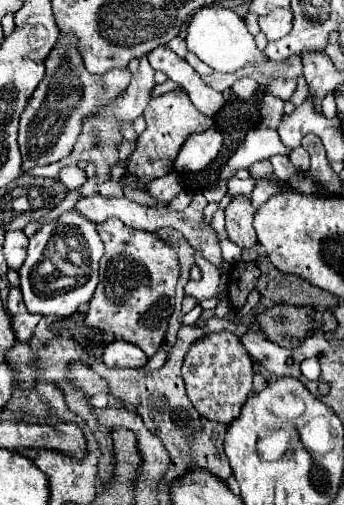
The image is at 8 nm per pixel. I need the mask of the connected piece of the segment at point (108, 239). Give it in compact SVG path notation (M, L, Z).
M107 219L105 223L97 225L99 237L105 245L105 255L99 261L99 285L97 291L93 295L93 299L89 301L89 311L85 317L85 323L89 327L99 327L103 331L111 331L117 339L129 341L133 345L137 345L139 349L143 349L147 353L147 357L153 357L165 335L167 335L167 319L173 315L175 309L175 285L179 279L179 261L177 261L177 253L173 253L171 245L165 243L157 233L149 233L149 231L139 231L133 227L127 227L125 223L117 221L117 219Z

